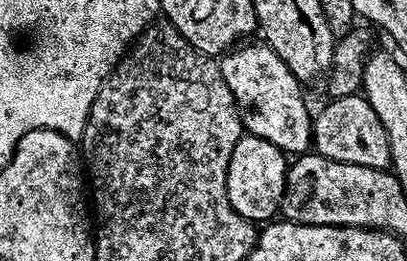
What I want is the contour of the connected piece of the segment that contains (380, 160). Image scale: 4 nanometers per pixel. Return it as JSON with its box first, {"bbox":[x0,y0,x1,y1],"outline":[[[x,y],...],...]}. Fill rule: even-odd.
{"bbox":[311,93,391,169],"outline":[[[362,93],[350,94],[331,98],[328,103],[313,118],[311,136],[314,153],[345,164],[361,164],[361,168],[388,169],[391,166],[389,136],[385,132],[385,124],[381,124],[380,117],[377,112],[373,112],[373,104],[369,104],[367,97]]]}

